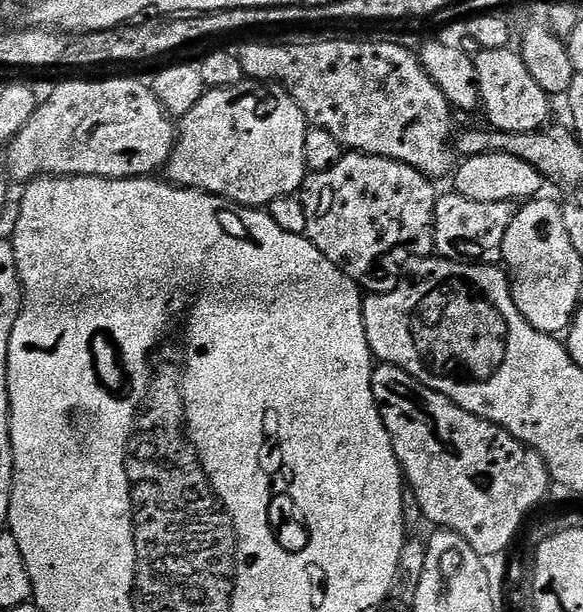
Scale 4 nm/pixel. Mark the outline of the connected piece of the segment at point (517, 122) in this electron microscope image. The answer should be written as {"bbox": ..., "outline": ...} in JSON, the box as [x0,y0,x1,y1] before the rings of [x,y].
{"bbox":[475,49,552,134],"outline":[[[514,49],[505,50],[481,50],[475,59],[475,71],[477,72],[477,86],[479,88],[479,100],[482,113],[487,113],[487,118],[492,127],[503,131],[505,134],[533,134],[542,131],[548,125],[547,117],[551,114],[552,99],[533,80],[533,75],[529,73],[529,68],[525,64],[522,53]]]}

